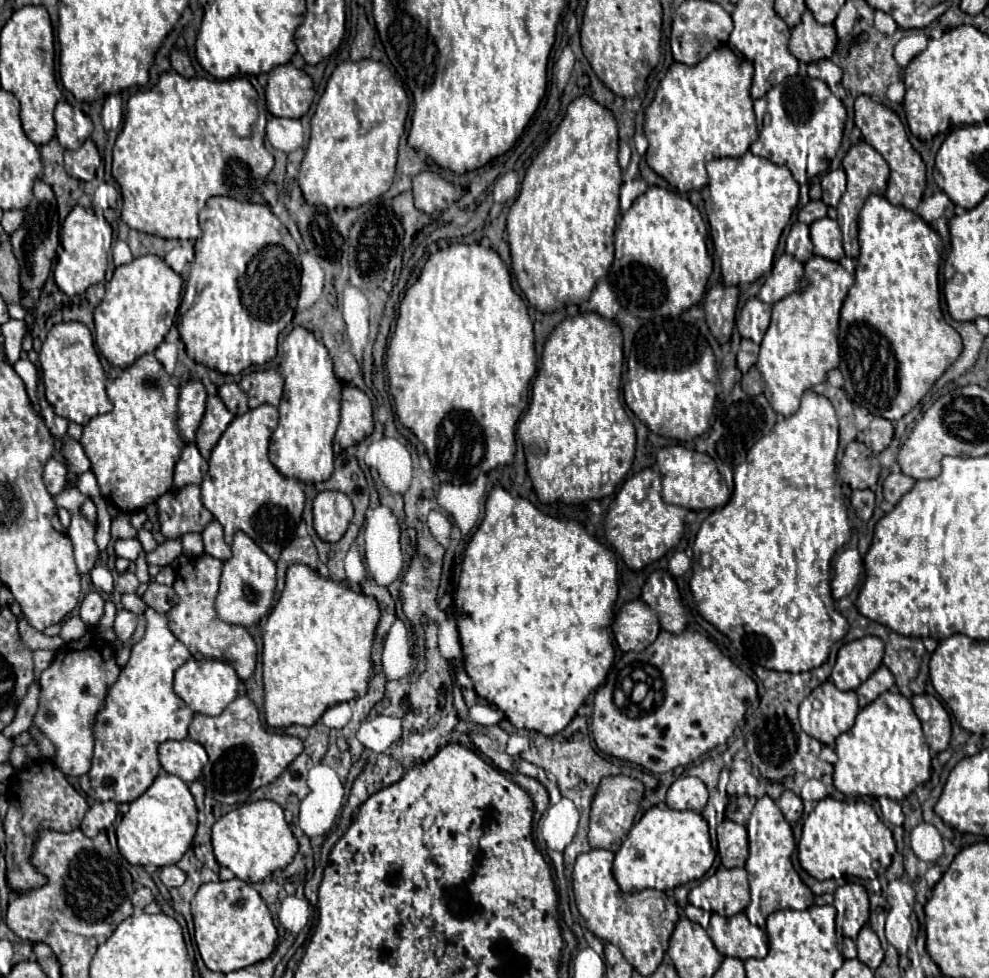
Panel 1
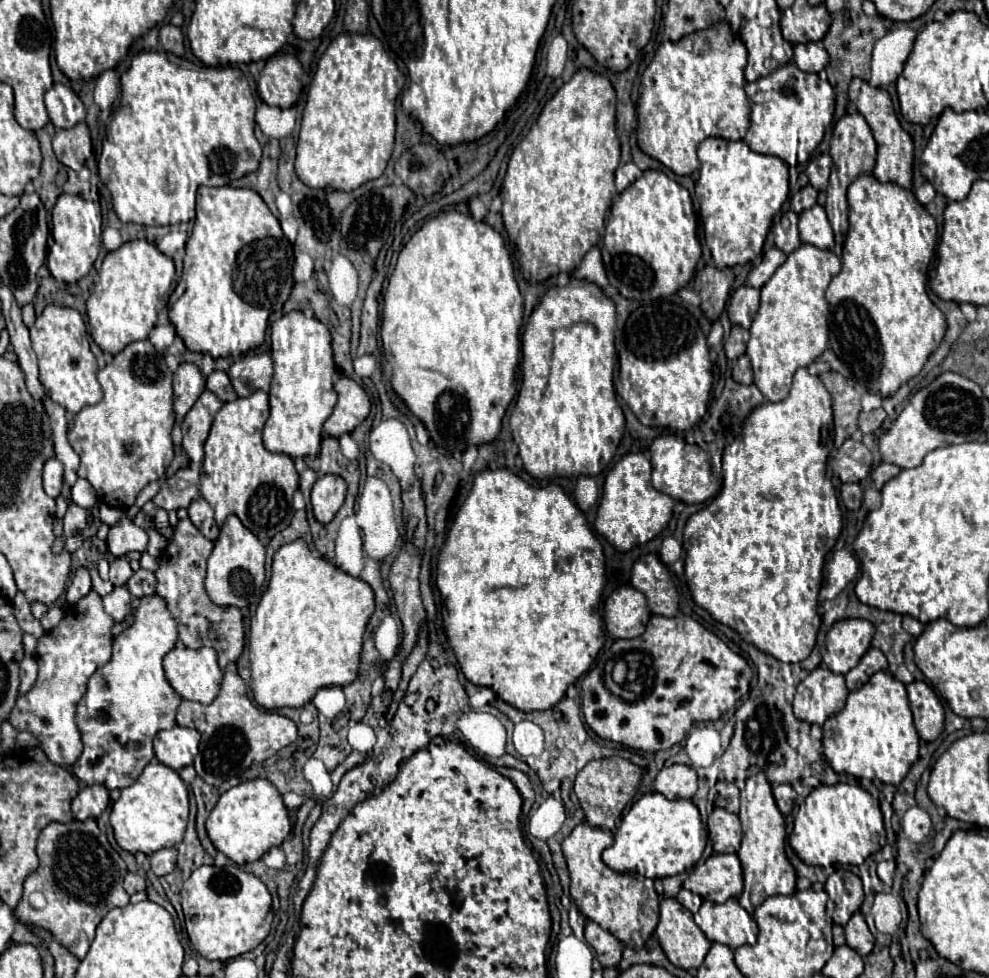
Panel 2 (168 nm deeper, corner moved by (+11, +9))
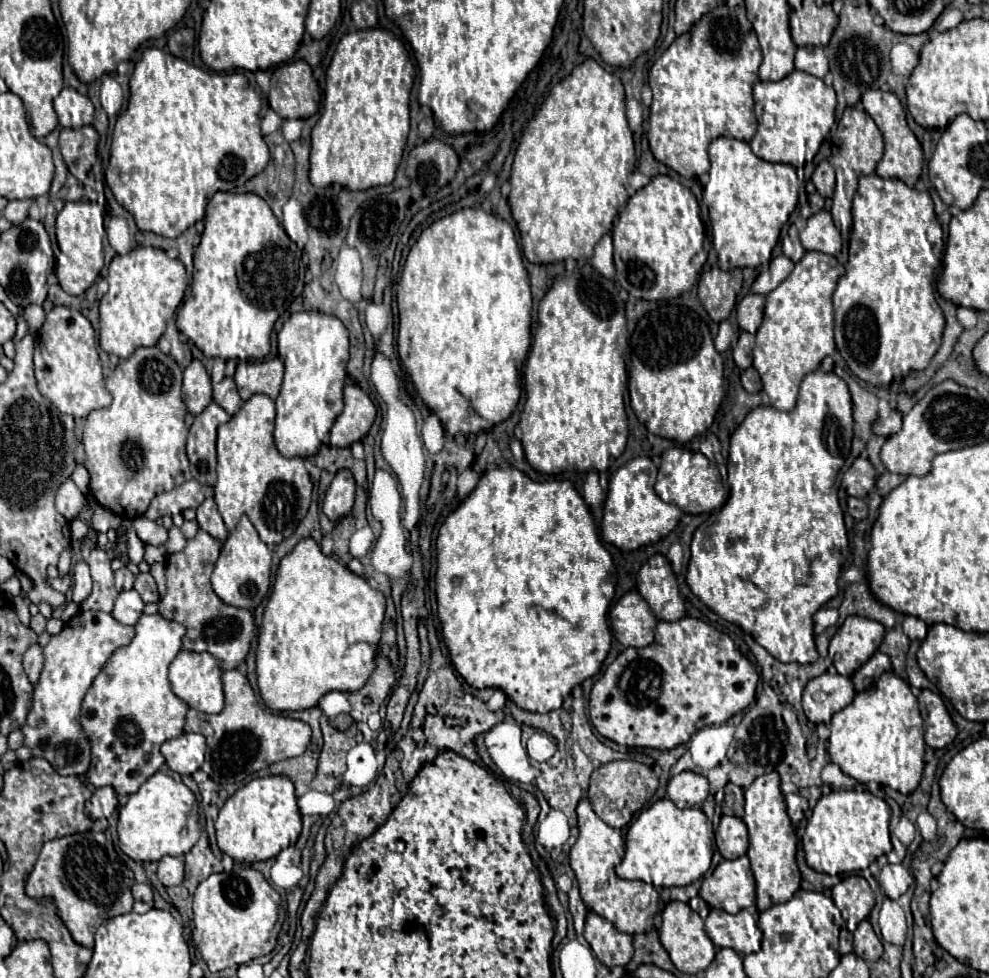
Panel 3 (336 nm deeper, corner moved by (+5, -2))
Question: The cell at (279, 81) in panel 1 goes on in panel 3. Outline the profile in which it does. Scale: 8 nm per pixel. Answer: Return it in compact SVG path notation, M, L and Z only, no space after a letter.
M305 61L279 65L271 75L269 105L283 119L305 119L319 109L319 87Z

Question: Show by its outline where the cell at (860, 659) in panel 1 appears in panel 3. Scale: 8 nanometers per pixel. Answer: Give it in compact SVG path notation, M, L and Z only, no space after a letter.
M847 617L829 643L829 657L837 673L851 677L877 651L885 635L881 623L865 617Z

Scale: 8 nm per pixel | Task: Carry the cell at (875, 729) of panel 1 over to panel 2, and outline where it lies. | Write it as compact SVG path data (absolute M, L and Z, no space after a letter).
M887 670L873 674L873 678L869 678L869 682L861 686L861 690L849 692L843 710L825 720L821 742L823 742L823 756L837 774L847 772L855 778L869 778L869 780L879 778L883 784L897 786L907 776L911 764L919 756L919 734L913 726L913 714L909 708L905 684L899 682L895 676L891 676Z

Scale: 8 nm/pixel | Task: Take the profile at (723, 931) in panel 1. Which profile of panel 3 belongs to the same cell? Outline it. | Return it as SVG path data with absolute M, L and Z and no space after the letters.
M711 909L704 926L715 947L729 947L741 955L761 950L761 929L747 909L735 915L729 915L721 909Z

